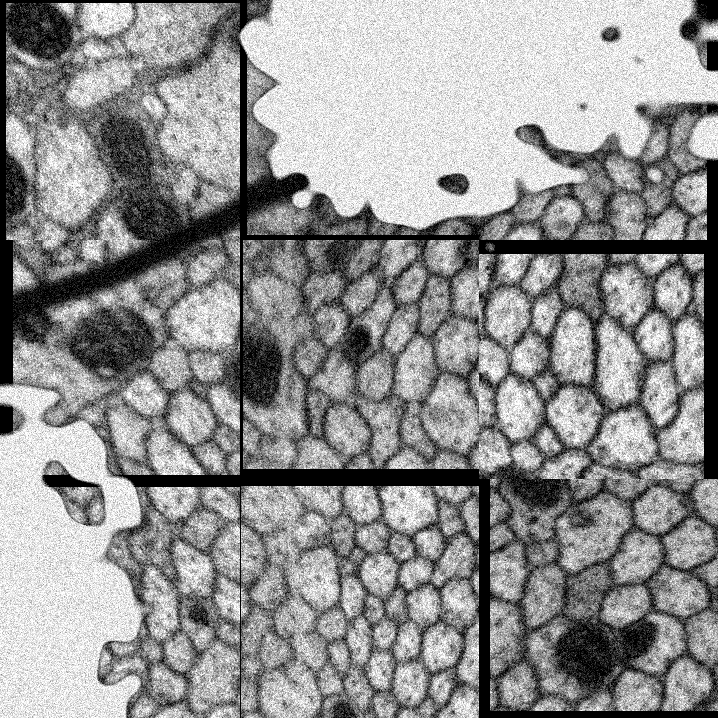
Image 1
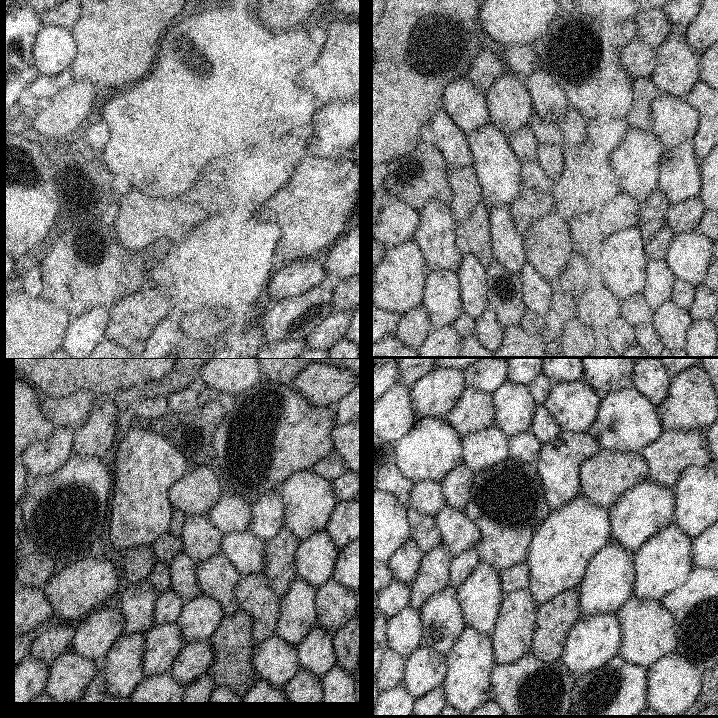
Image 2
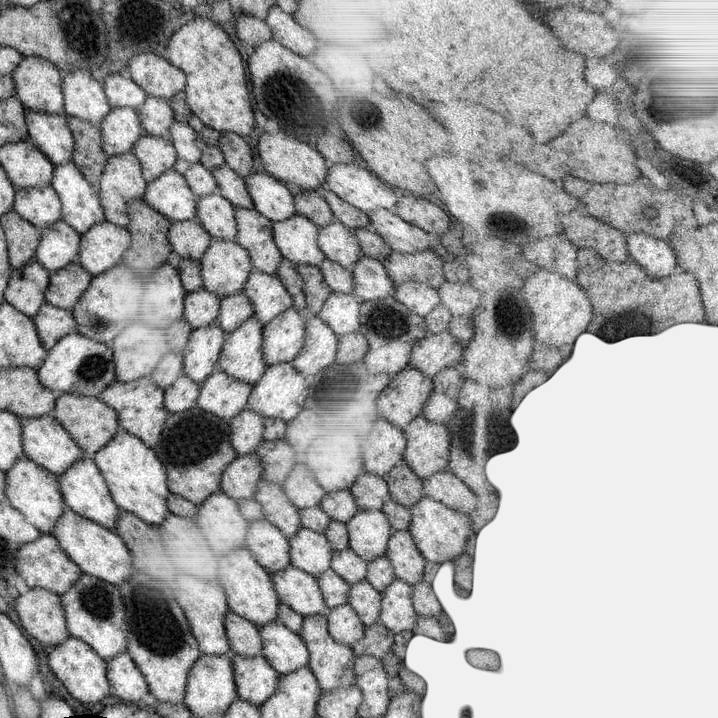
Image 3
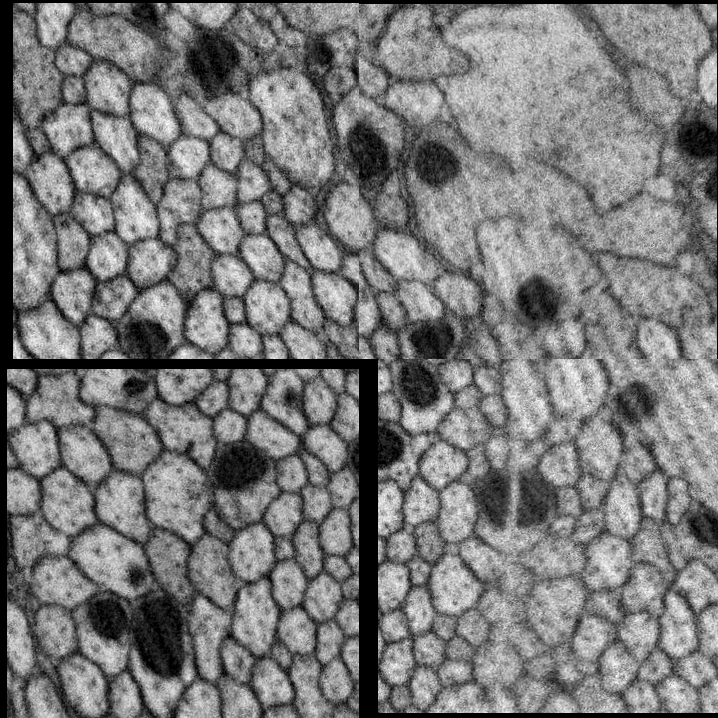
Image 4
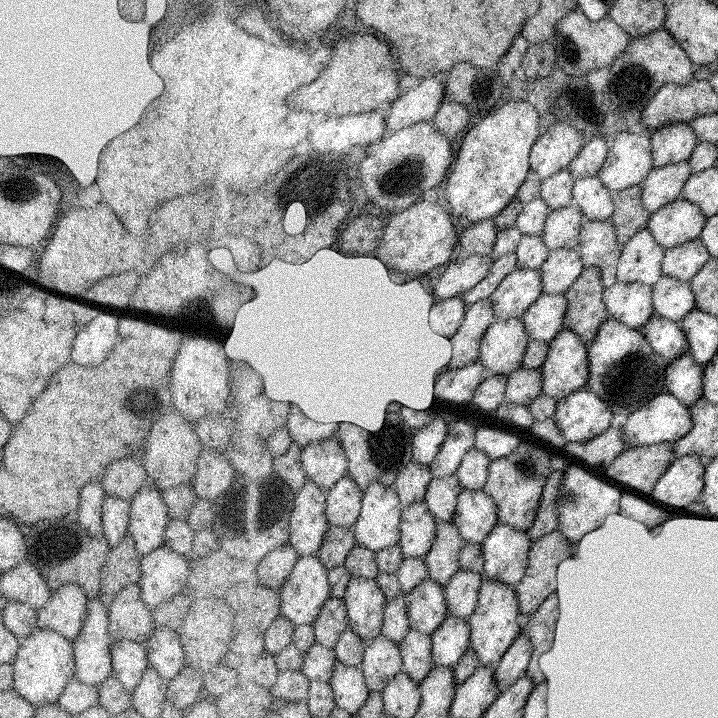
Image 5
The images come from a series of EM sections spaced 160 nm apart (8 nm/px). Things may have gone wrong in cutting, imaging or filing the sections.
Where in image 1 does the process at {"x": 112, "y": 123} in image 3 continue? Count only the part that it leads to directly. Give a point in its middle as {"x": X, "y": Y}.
{"x": 625, "y": 170}

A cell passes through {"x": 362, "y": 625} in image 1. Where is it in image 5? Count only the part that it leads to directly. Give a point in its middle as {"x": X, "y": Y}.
{"x": 351, "y": 690}

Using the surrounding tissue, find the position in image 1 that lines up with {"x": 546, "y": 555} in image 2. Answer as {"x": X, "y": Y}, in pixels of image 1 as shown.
{"x": 583, "y": 531}

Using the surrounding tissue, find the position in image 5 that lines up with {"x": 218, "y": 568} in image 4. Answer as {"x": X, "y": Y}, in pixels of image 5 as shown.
{"x": 530, "y": 580}

